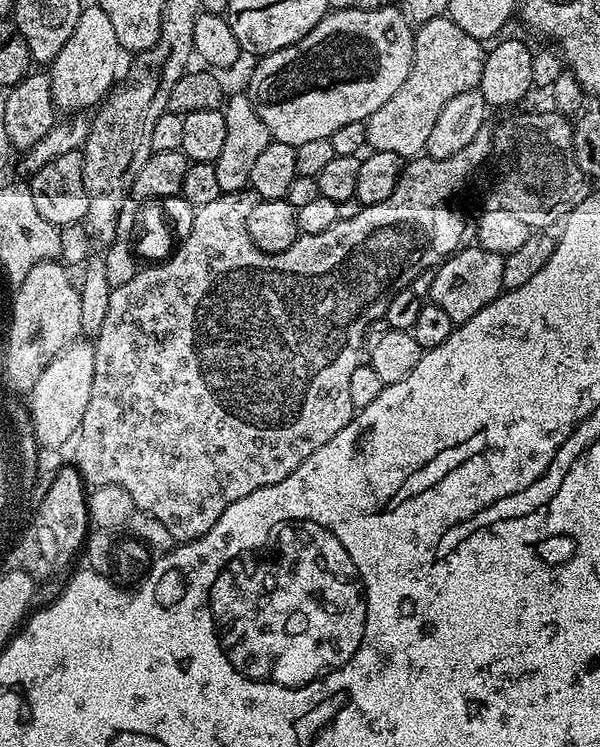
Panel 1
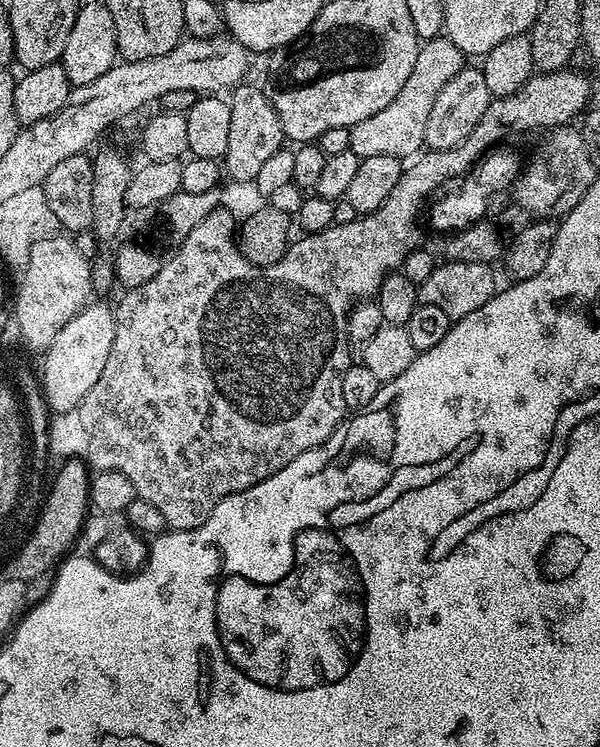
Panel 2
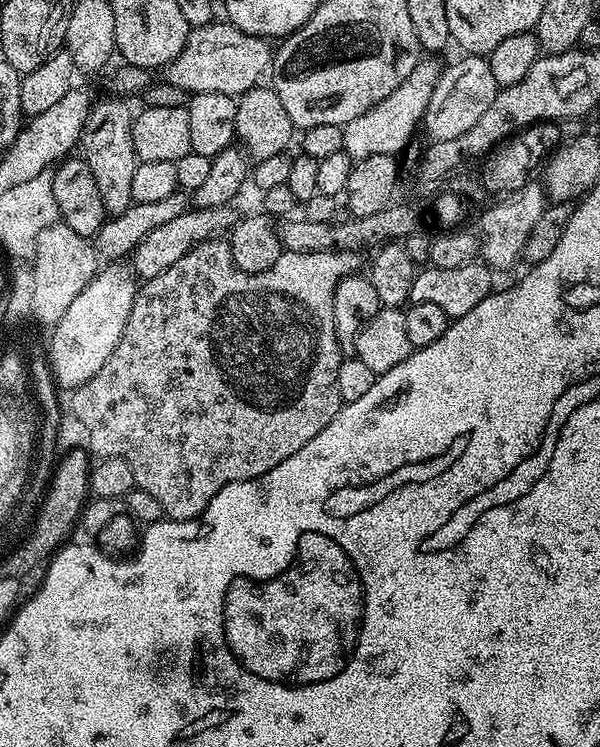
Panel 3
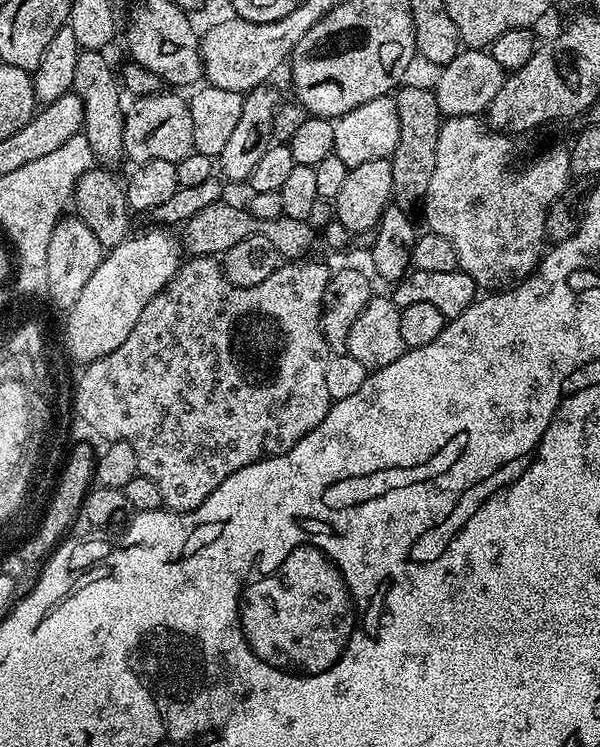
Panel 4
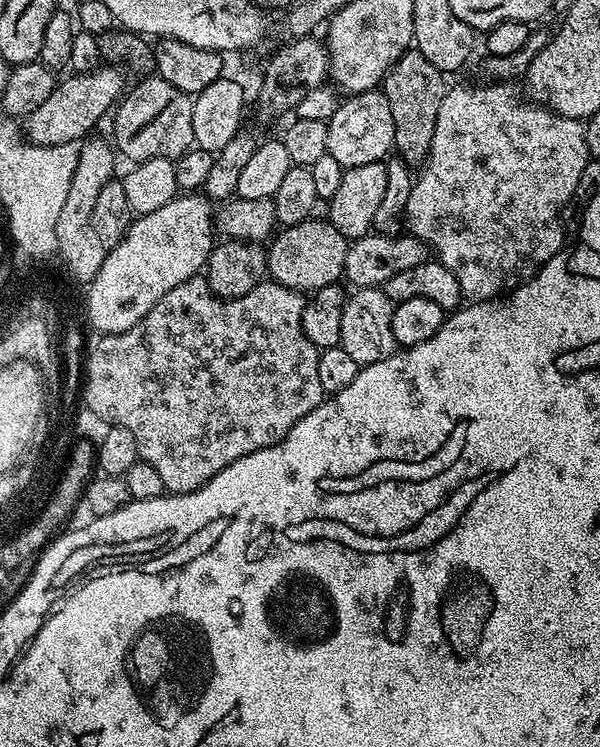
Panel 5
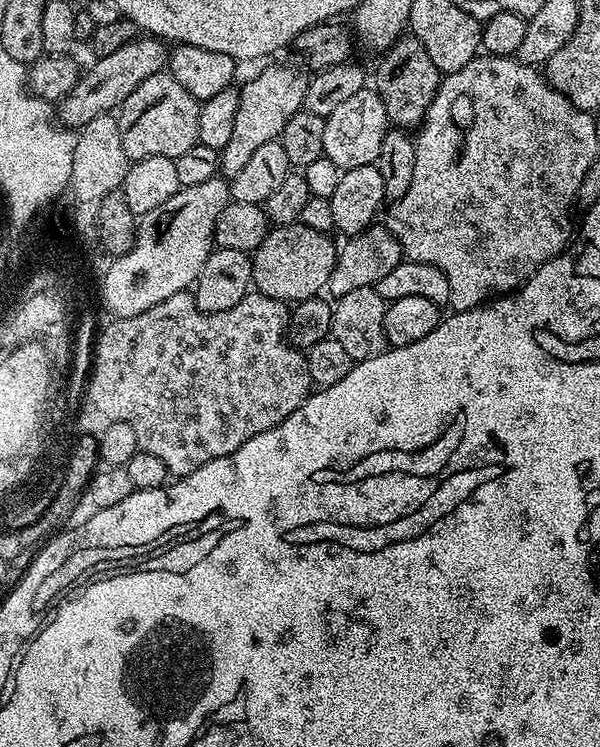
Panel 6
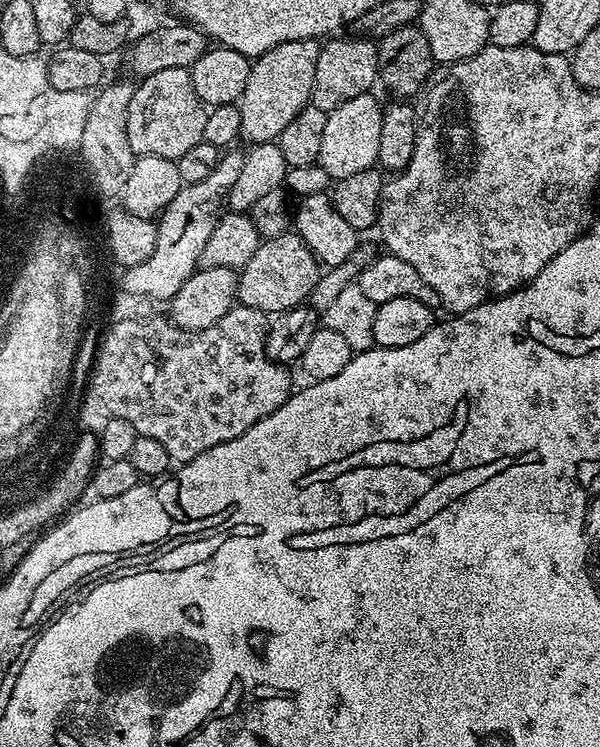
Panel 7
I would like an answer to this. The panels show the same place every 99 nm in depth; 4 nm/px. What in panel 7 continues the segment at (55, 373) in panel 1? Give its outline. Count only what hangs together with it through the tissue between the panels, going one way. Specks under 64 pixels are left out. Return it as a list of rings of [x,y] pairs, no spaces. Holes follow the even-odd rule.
[[[228,150],[221,155],[214,174],[209,174],[203,182],[183,185],[180,193],[174,198],[174,202],[170,202],[170,206],[166,206],[166,210],[160,213],[158,223],[156,224],[154,254],[150,254],[150,258],[146,258],[146,262],[134,266],[131,276],[128,276],[128,288],[131,289],[134,295],[150,295],[155,302],[162,302],[162,300],[164,302],[171,301],[173,294],[182,286],[182,282],[186,282],[186,278],[190,278],[193,272],[196,271],[200,263],[202,246],[206,246],[206,241],[210,238],[210,230],[214,230],[217,220],[222,215],[222,209],[225,207],[230,194],[230,186],[234,186],[238,173],[242,171],[244,152],[240,150],[237,152],[232,151],[236,150]]]

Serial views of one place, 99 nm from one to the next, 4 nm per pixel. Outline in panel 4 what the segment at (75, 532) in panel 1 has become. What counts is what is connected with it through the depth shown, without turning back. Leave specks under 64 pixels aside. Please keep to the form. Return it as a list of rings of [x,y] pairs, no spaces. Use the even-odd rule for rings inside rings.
[[[76,444],[68,452],[68,457],[62,460],[63,468],[59,469],[56,476],[56,489],[52,492],[52,497],[48,500],[48,509],[44,512],[44,517],[40,520],[40,525],[35,525],[36,540],[32,540],[32,544],[28,544],[28,548],[24,548],[24,552],[16,552],[16,556],[12,556],[12,560],[8,560],[8,564],[4,564],[4,568],[8,568],[8,572],[24,572],[24,568],[28,568],[28,564],[36,564],[36,556],[47,557],[49,553],[55,549],[56,545],[65,539],[64,531],[71,529],[76,522],[82,502],[86,498],[88,489],[93,487],[94,477],[96,474],[96,457],[97,449],[91,448],[88,444]]]

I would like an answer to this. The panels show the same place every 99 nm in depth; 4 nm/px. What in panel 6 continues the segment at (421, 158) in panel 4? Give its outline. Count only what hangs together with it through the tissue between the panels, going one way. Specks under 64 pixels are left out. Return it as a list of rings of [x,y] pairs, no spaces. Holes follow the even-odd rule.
[[[411,34],[399,36],[389,48],[383,49],[381,56],[384,57],[376,68],[374,87],[382,98],[382,106],[386,106],[389,125],[405,130],[419,129],[430,110],[430,102],[434,102],[442,73],[434,66],[430,54],[426,54],[426,46]]]

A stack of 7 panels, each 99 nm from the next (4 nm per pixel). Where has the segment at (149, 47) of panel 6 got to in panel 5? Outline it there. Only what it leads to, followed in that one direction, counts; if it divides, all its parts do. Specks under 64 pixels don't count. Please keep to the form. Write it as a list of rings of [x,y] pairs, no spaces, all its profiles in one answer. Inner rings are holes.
[[[99,66],[91,72],[69,74],[57,83],[55,90],[26,117],[26,136],[38,146],[62,146],[76,144],[89,135],[88,132],[104,115],[117,107],[118,101],[125,95],[125,73],[116,66]],[[121,72],[121,73],[120,73]],[[28,124],[28,128],[27,128]],[[88,132],[88,133],[87,133]]]

